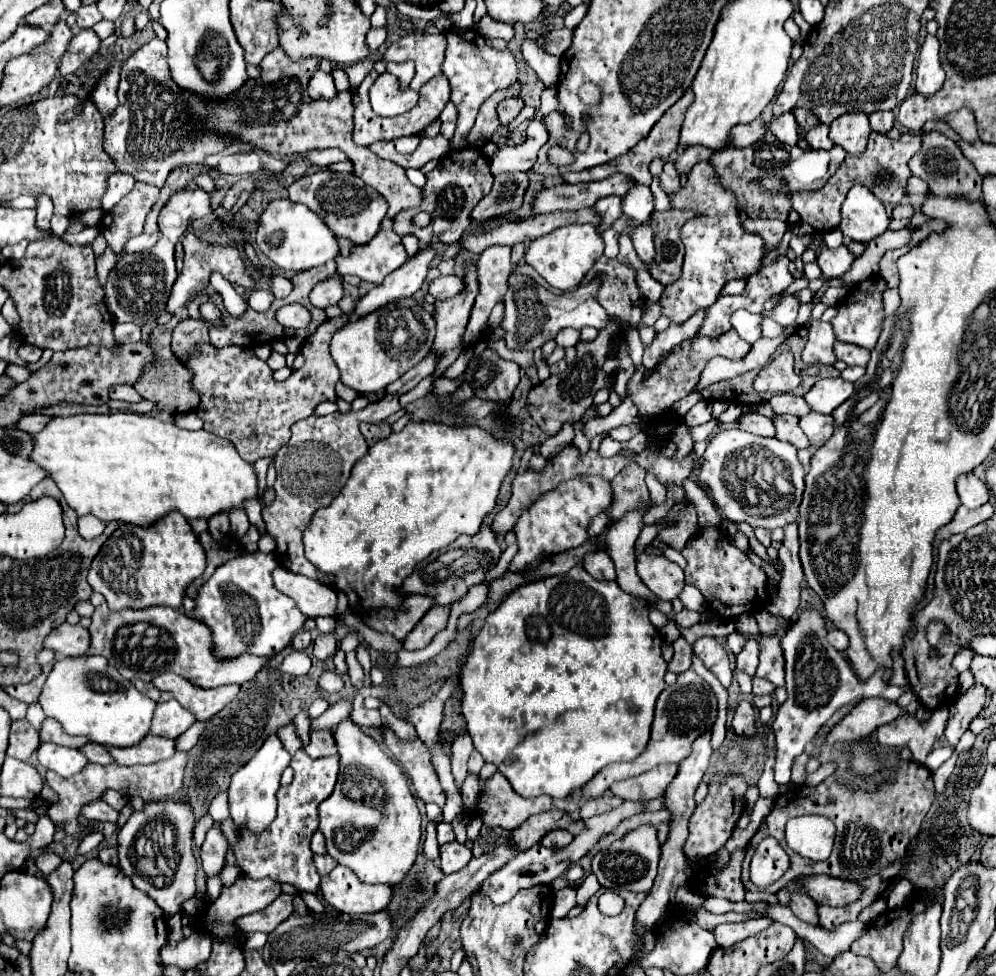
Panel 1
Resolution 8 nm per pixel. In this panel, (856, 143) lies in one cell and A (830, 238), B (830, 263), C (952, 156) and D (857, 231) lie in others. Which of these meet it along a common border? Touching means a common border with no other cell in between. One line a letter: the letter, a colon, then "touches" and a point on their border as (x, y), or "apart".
A: apart
B: apart
C: apart
D: apart

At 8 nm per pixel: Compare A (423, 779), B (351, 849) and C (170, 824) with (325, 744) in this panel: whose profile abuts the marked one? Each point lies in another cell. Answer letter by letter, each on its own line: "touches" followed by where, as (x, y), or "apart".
A: apart
B: touches (334, 741)
C: apart

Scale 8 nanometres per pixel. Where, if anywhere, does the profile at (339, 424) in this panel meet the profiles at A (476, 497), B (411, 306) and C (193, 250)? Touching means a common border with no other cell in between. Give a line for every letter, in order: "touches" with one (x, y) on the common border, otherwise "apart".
A: touches (322, 508)
B: touches (408, 370)
C: apart

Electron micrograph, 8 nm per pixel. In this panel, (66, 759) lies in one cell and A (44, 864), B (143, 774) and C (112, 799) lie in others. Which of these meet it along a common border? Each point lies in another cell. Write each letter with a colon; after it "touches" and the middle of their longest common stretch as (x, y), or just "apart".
A: apart
B: touches (68, 776)
C: apart

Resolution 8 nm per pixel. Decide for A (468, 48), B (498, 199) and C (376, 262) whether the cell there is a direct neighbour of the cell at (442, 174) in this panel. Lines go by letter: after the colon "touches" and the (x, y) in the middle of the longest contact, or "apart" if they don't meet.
A: touches (458, 148)
B: touches (480, 200)
C: touches (397, 232)

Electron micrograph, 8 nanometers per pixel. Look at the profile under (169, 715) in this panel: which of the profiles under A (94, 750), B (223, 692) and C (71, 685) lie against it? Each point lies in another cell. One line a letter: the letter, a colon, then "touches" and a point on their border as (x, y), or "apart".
A: apart
B: touches (185, 708)
C: touches (151, 718)

